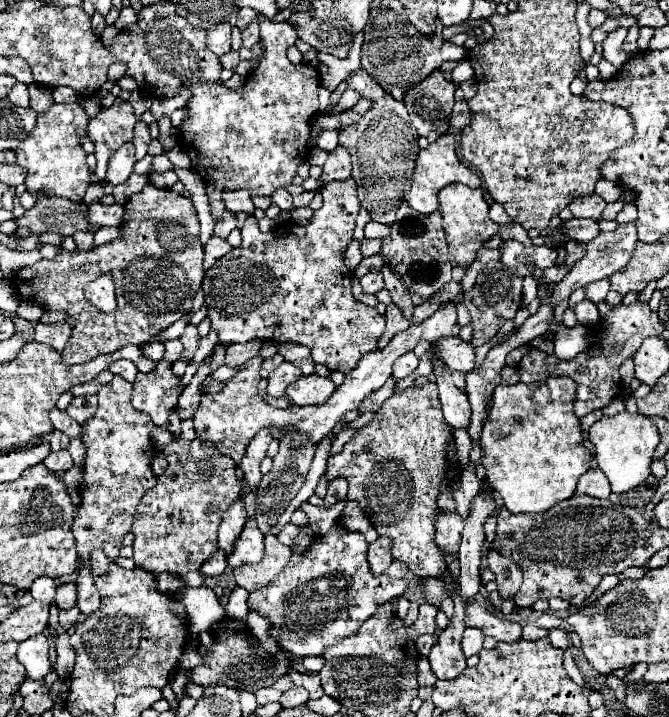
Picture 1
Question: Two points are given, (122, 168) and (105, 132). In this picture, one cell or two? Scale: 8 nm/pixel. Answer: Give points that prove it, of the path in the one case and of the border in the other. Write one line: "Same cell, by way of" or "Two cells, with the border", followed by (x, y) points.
Two cells, with the border (104, 182), (107, 174), (108, 160), (112, 157), (112, 154), (124, 144), (132, 141)

